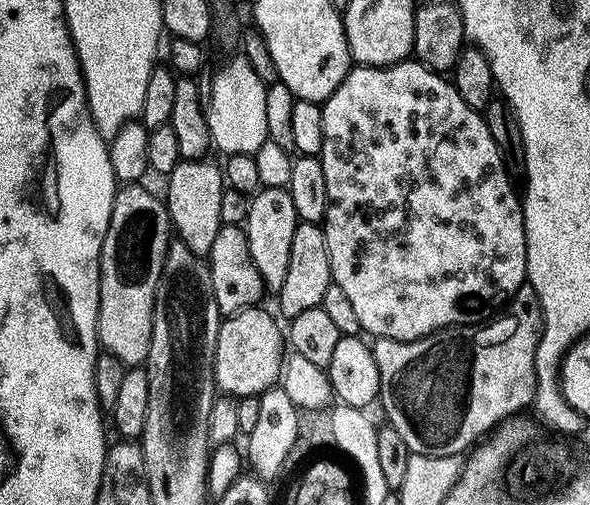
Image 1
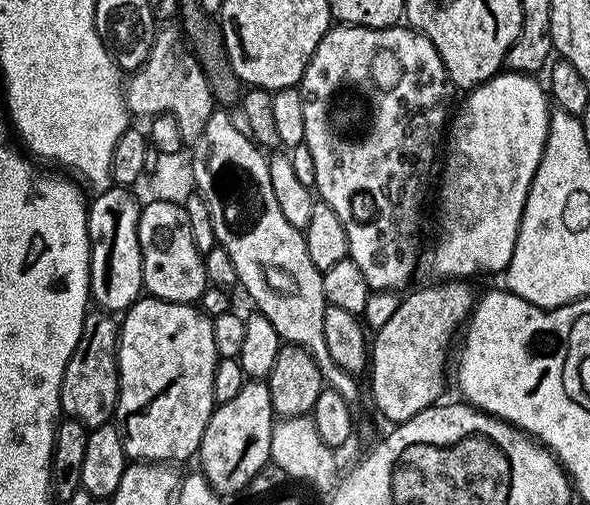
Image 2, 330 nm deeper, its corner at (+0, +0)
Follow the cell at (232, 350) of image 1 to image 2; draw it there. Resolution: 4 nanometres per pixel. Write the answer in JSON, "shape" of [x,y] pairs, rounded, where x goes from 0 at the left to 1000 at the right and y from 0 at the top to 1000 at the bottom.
{"shape":[[[239,590],[208,620],[202,636],[203,675],[197,679],[197,739],[200,741],[200,796],[193,818],[195,838],[210,867],[210,897],[224,915],[298,915],[292,911],[319,911],[334,901],[342,875],[342,859],[349,859],[349,844],[359,826],[363,794],[363,733],[366,731],[366,687],[363,685],[361,628],[346,624],[337,608],[322,602],[290,602],[263,590]]]}

